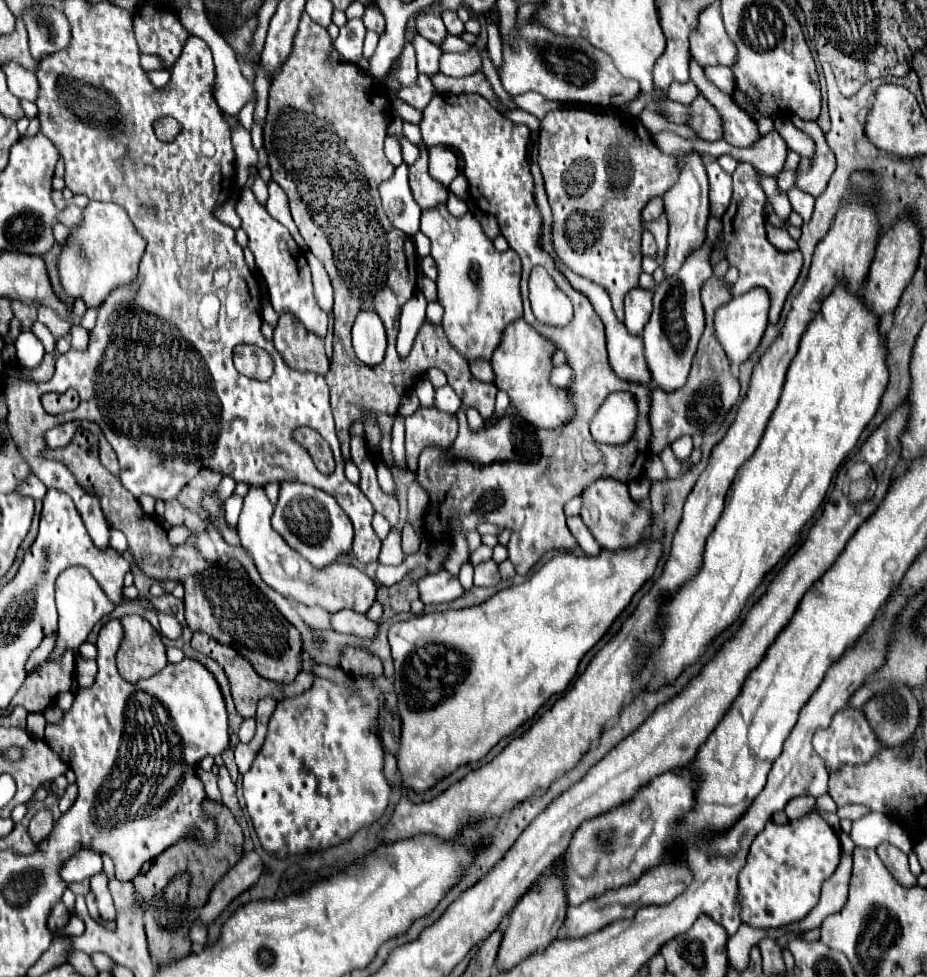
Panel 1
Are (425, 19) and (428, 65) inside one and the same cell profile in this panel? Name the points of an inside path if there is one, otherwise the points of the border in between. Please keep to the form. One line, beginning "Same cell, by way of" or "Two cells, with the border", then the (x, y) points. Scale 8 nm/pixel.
Two cells, with the border (418, 35), (426, 38), (426, 40), (429, 40), (430, 42), (433, 42), (434, 44), (437, 44), (440, 47)

